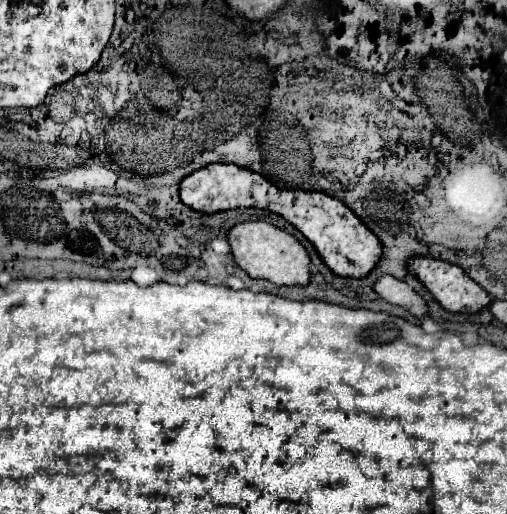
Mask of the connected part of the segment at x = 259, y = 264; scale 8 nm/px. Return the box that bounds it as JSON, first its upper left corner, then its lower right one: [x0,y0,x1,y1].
[228,222,310,286]

